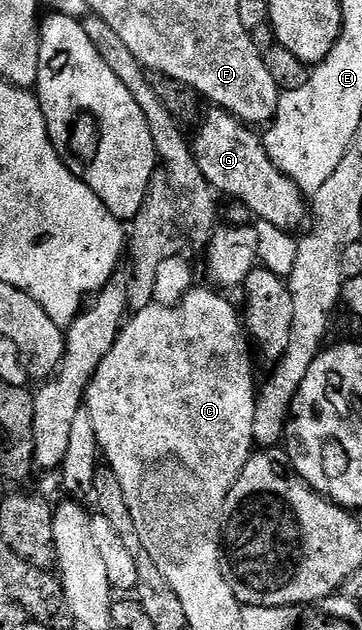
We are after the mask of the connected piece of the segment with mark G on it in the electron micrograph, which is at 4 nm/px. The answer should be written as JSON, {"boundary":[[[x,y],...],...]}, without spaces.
{"boundary":[[[222,108],[209,109],[199,125],[200,133],[191,141],[206,182],[213,184],[217,193],[233,196],[238,203],[245,204],[257,221],[265,220],[287,232],[299,233],[310,216],[309,201],[299,186],[278,170],[264,148],[263,139],[256,137],[249,125]]]}

